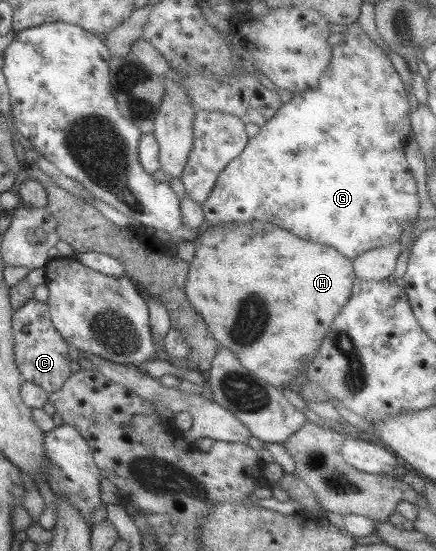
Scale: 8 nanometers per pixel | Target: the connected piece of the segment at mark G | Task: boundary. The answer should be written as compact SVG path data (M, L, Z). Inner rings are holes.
M357 22L347 24L346 30L340 32L339 35L341 35L341 42L337 46L331 46L331 54L329 54L331 60L319 78L318 88L300 92L300 94L294 95L287 104L283 104L268 122L259 126L259 133L249 138L239 157L229 160L225 164L225 168L219 172L213 190L200 204L208 227L221 224L237 224L239 226L249 222L267 222L287 229L303 240L333 247L341 255L353 260L371 248L389 245L389 243L399 240L405 223L411 219L417 219L419 210L417 188L403 153L403 148L409 140L410 119L407 116L409 114L407 94L403 89L400 77L383 50L369 39Z

